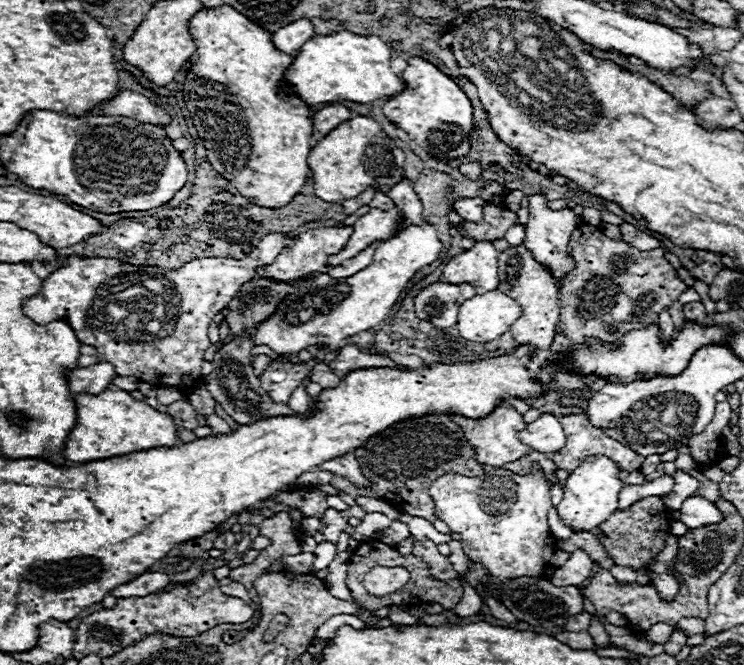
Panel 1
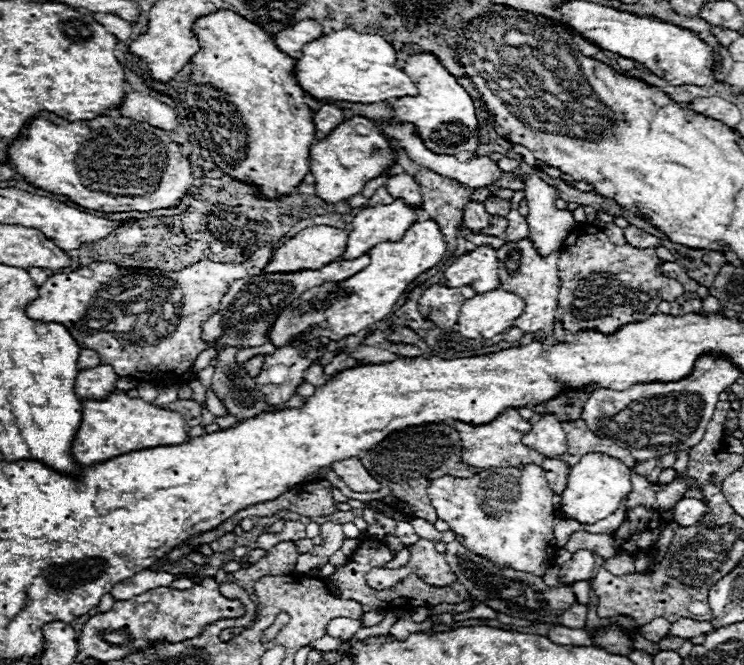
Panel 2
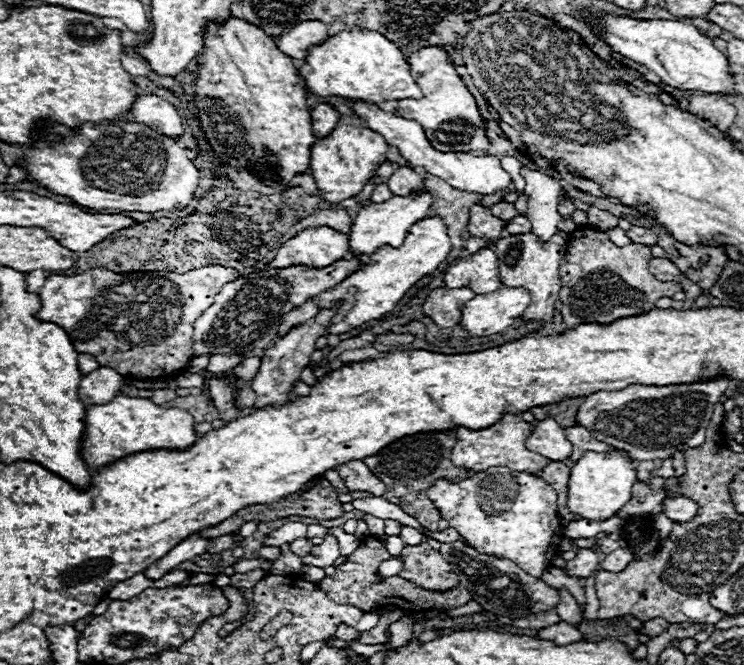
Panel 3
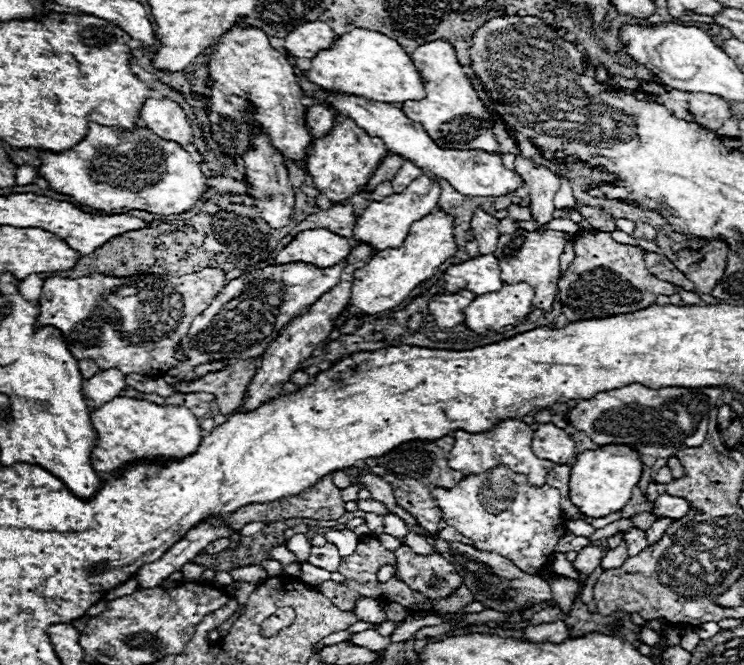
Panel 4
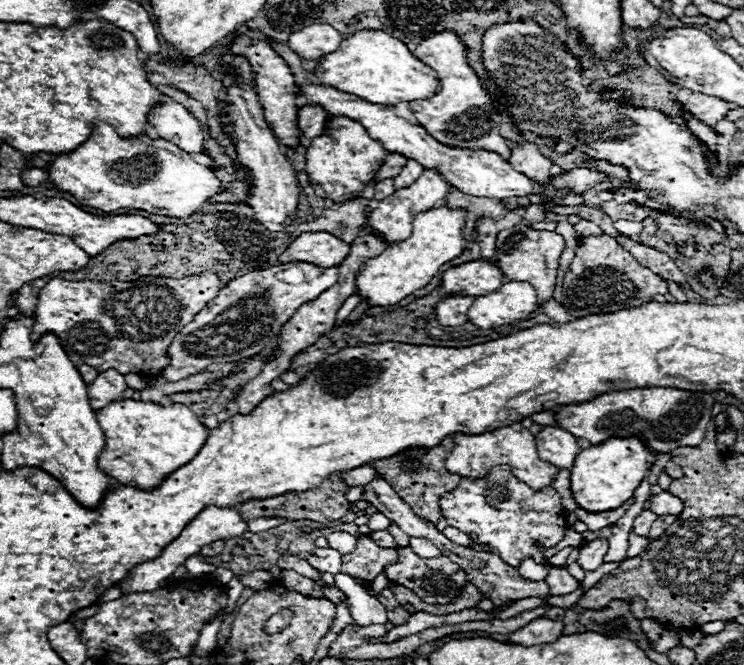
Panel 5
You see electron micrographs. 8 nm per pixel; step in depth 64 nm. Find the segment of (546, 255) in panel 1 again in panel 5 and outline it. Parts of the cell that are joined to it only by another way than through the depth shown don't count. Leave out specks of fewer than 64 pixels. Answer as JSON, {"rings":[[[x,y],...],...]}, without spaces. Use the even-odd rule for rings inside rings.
{"rings":[[[528,142],[526,148],[520,148],[520,146],[512,148],[510,164],[514,166],[514,170],[526,174],[528,178],[534,178],[534,182],[538,182],[538,184],[542,186],[542,194],[538,194],[538,196],[542,198],[540,206],[542,206],[542,208],[552,206],[550,202],[544,200],[544,198],[552,198],[552,196],[556,194],[556,192],[554,192],[554,186],[550,186],[550,176],[552,176],[552,174],[550,174],[550,168],[552,168],[550,160],[544,158],[532,142]]]}

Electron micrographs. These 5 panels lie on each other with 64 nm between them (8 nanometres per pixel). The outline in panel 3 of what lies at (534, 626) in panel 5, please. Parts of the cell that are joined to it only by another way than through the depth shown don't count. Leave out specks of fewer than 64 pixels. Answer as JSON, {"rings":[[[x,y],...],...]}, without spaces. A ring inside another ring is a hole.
{"rings":[[[558,622],[558,624],[552,624],[544,630],[538,632],[538,638],[544,638],[544,640],[552,640],[554,644],[572,644],[572,642],[580,642],[584,640],[582,634],[578,634],[578,628],[566,624],[566,622]]]}

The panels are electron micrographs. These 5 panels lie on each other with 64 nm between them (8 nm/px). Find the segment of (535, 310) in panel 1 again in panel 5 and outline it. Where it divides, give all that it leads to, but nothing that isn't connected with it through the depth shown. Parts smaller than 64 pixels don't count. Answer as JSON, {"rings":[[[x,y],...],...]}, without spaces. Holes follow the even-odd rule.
{"rings":[[[524,224],[514,226],[510,230],[502,230],[496,236],[496,254],[494,260],[498,262],[500,270],[508,280],[516,282],[530,282],[534,290],[538,290],[538,304],[544,304],[552,298],[556,288],[556,272],[558,260],[564,250],[564,238],[558,232],[550,230],[532,230]]]}

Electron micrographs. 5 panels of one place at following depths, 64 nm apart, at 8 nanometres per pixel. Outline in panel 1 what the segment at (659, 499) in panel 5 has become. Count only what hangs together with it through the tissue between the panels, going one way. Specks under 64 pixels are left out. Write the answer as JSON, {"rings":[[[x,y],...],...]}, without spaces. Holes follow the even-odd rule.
{"rings":[[[690,496],[678,510],[678,520],[682,520],[688,528],[698,528],[722,522],[722,512],[714,506],[714,502],[702,496]]]}

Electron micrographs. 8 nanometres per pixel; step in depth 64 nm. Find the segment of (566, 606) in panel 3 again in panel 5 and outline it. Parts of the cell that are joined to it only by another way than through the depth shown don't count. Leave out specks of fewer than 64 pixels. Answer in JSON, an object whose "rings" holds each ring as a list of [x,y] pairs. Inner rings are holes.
{"rings":[[[550,568],[546,584],[550,586],[552,596],[566,596],[578,588],[578,580],[572,578],[566,568]]]}

